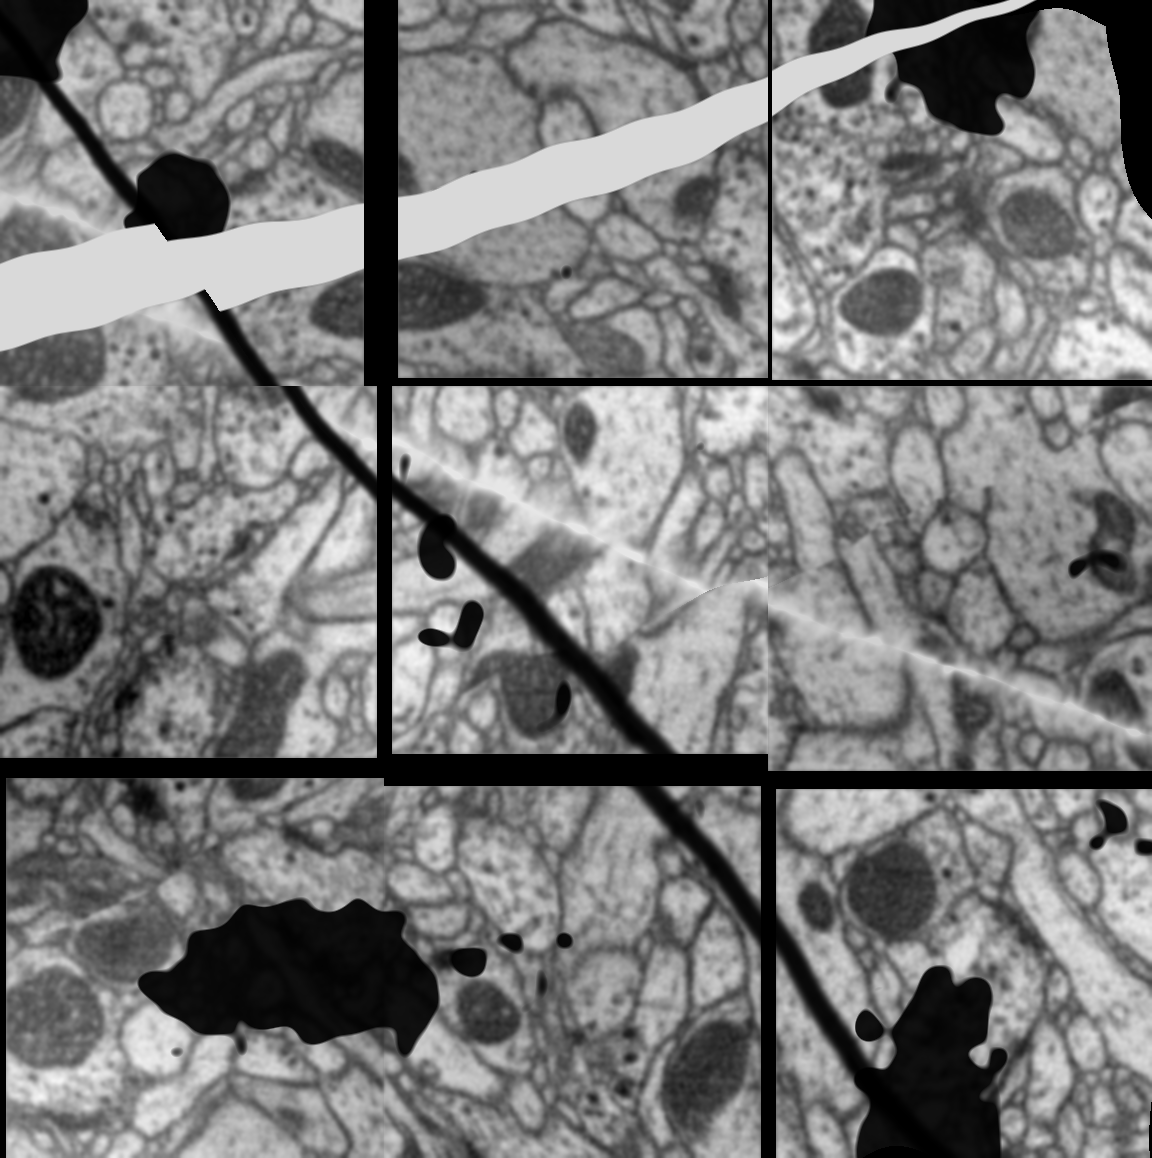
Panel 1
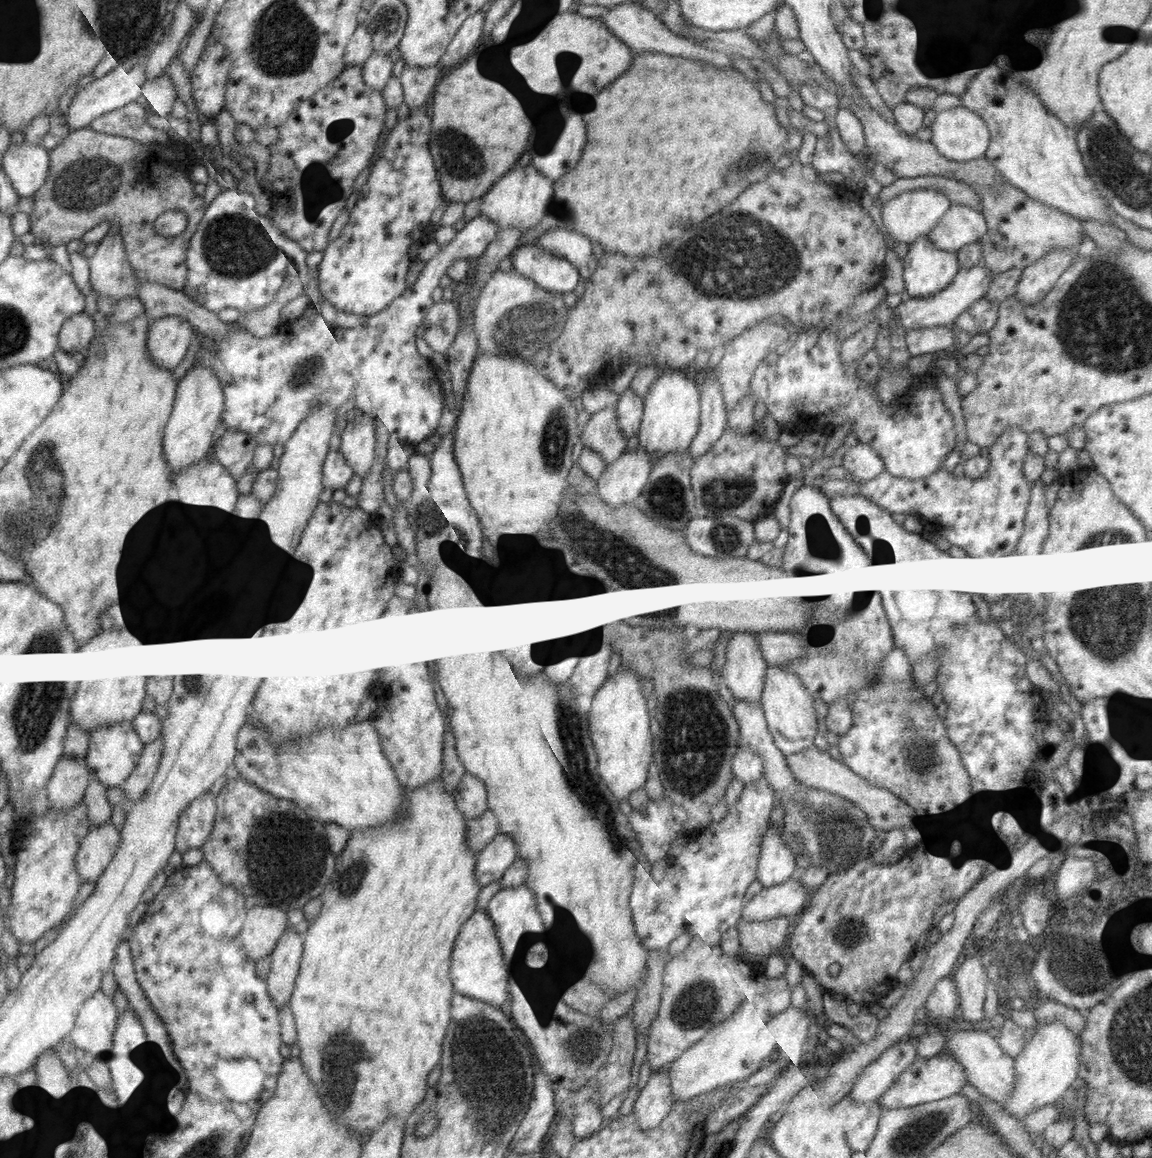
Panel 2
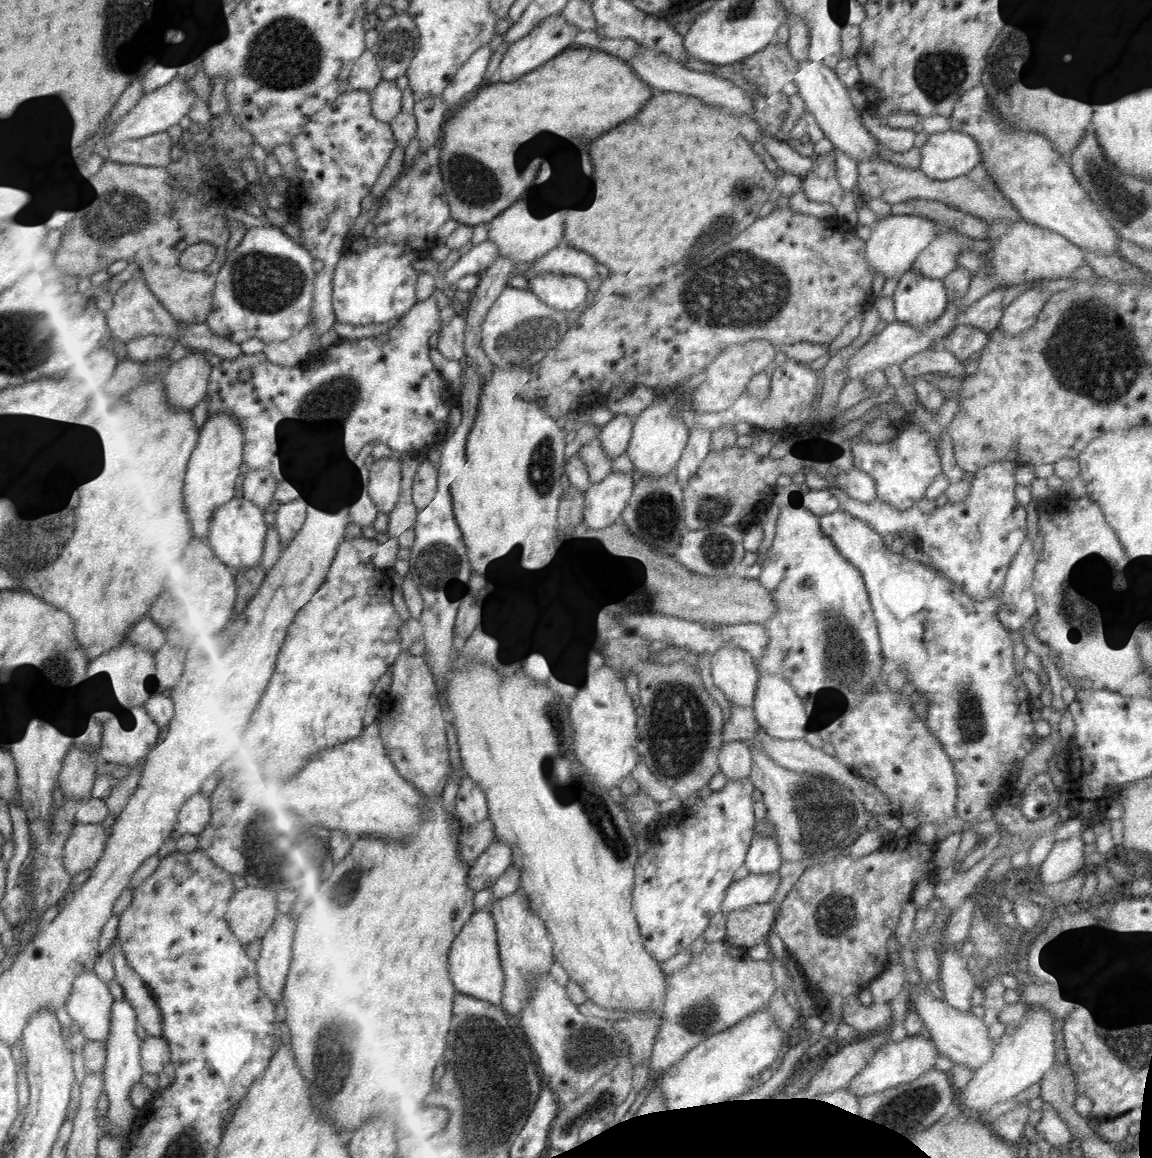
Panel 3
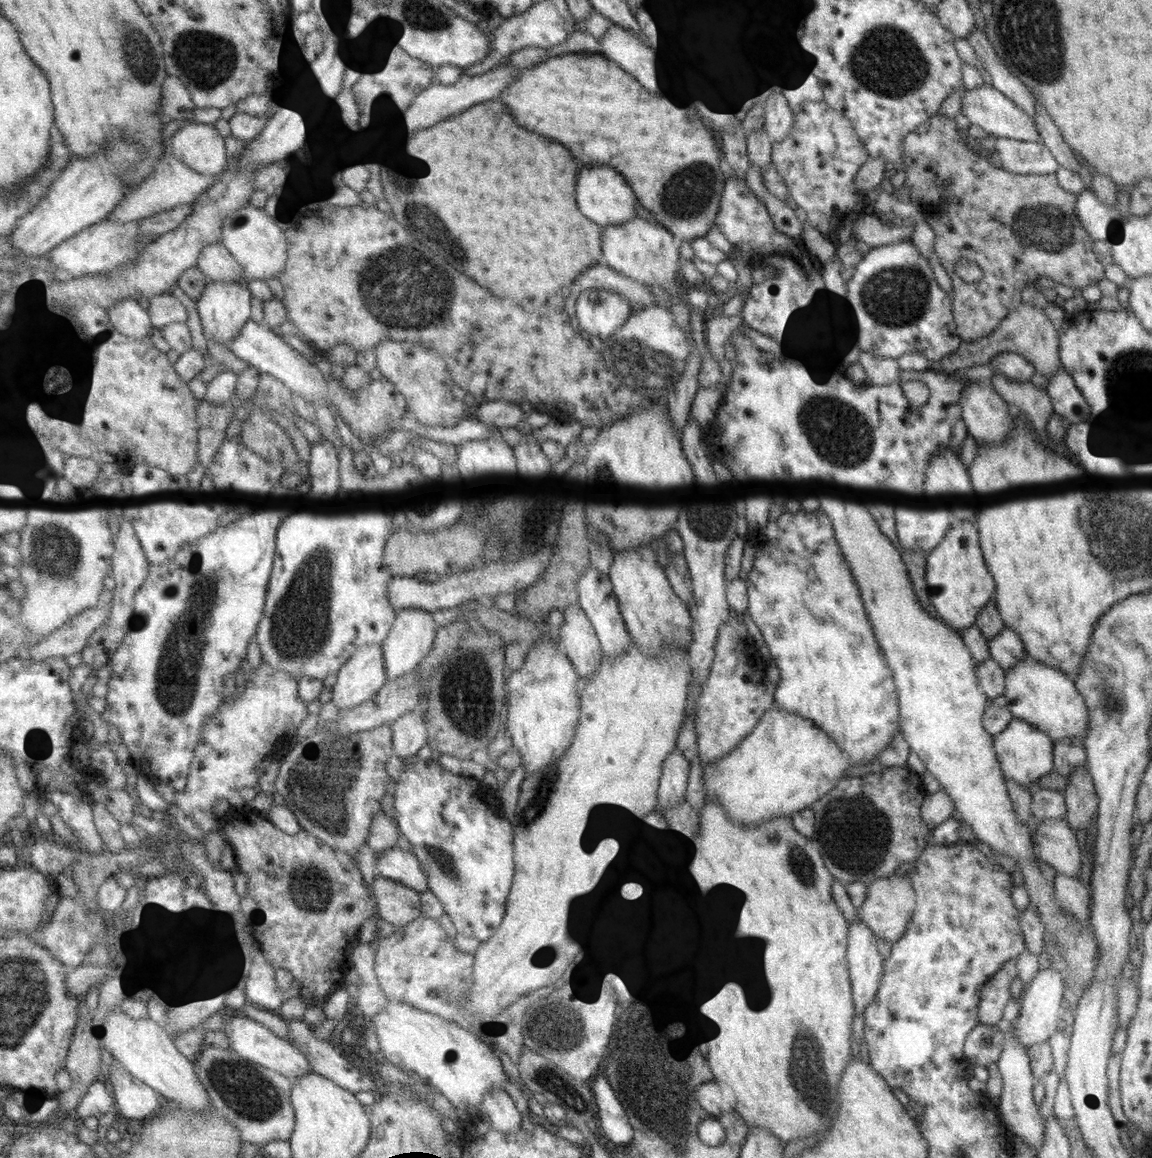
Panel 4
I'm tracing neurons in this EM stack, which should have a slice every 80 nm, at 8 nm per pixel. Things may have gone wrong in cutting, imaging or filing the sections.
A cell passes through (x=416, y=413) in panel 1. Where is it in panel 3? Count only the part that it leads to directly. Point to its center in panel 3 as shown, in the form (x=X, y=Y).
(x=699, y=443)

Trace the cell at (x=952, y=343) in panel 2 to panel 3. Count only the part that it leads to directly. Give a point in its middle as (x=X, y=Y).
(x=942, y=361)

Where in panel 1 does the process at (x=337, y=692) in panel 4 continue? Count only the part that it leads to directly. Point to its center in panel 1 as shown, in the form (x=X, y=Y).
(x=404, y=673)

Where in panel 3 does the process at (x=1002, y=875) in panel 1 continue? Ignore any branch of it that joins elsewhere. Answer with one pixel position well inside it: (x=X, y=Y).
(x=194, y=816)

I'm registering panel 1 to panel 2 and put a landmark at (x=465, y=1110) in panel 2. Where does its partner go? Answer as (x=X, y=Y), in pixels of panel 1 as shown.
(x=729, y=1116)

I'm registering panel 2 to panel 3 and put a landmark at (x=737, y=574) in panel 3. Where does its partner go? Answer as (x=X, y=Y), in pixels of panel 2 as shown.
(x=750, y=562)

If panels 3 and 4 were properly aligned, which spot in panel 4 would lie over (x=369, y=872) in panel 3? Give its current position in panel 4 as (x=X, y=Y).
(x=777, y=844)

